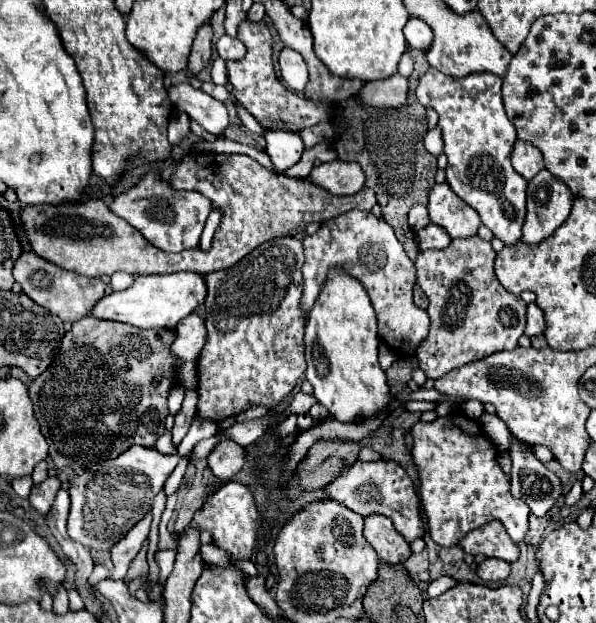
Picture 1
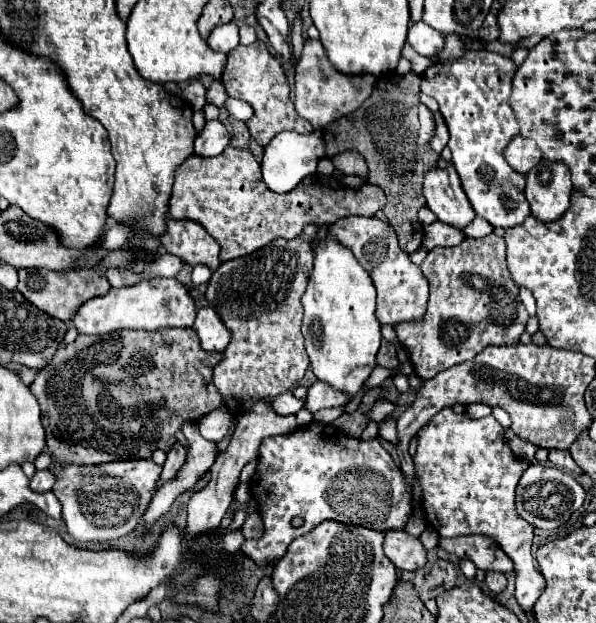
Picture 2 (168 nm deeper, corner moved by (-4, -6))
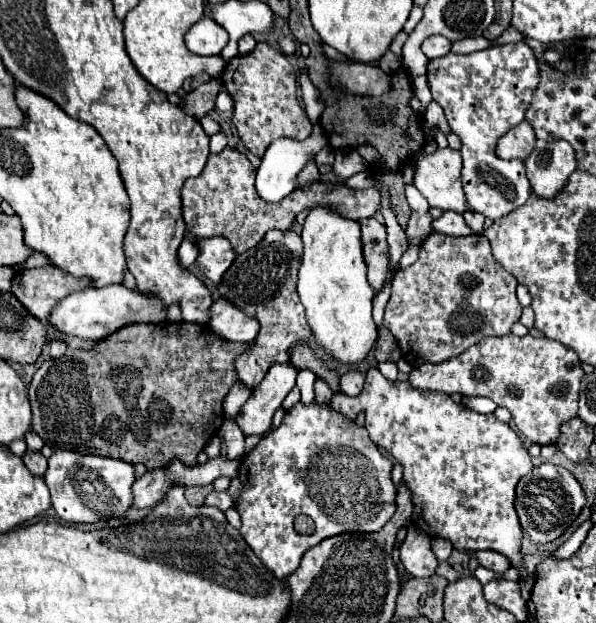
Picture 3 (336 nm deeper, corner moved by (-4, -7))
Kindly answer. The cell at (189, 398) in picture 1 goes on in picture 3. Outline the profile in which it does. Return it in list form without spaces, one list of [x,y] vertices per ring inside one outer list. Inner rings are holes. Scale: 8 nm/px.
[[[221,456],[201,466],[181,466],[181,462],[169,462],[169,466],[151,470],[145,476],[137,478],[137,482],[133,484],[133,506],[155,506],[173,486],[205,486],[219,476],[235,478],[239,474],[239,466],[239,462],[229,462]]]

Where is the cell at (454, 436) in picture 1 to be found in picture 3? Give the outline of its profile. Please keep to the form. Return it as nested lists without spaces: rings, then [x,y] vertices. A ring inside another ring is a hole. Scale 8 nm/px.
[[[377,368],[367,372],[363,392],[347,400],[343,394],[331,398],[331,406],[353,420],[359,412],[365,412],[365,428],[377,446],[383,446],[403,464],[403,480],[413,492],[413,524],[429,534],[431,538],[445,538],[459,552],[465,550],[495,550],[509,558],[511,566],[517,568],[521,582],[527,590],[533,590],[535,574],[525,568],[521,554],[521,524],[513,506],[517,482],[533,470],[531,456],[527,454],[517,432],[495,418],[495,414],[477,414],[461,404],[455,404],[451,396],[439,392],[415,390],[409,382],[389,382]]]

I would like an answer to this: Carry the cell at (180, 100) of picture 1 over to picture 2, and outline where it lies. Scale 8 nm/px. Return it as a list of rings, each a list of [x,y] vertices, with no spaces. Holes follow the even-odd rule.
[[[207,121],[205,129],[195,139],[195,153],[201,157],[215,157],[229,145],[229,133],[221,121]]]

